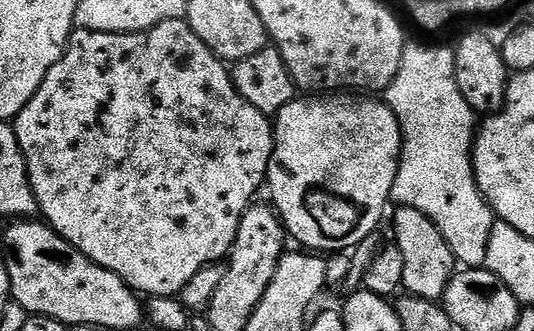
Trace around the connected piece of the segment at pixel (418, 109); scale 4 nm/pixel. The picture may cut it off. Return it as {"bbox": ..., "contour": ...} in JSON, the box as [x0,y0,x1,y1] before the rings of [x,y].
{"bbox":[383,44,495,270],"contour":[[[406,44],[399,71],[389,88],[384,90],[383,100],[391,107],[401,128],[401,162],[397,164],[397,174],[387,194],[388,200],[394,206],[414,209],[427,215],[427,219],[435,223],[439,235],[443,235],[458,266],[466,270],[482,268],[485,264],[488,236],[491,235],[495,218],[473,175],[472,151],[479,121],[467,99],[463,99],[459,83],[455,83],[453,49]]]}

